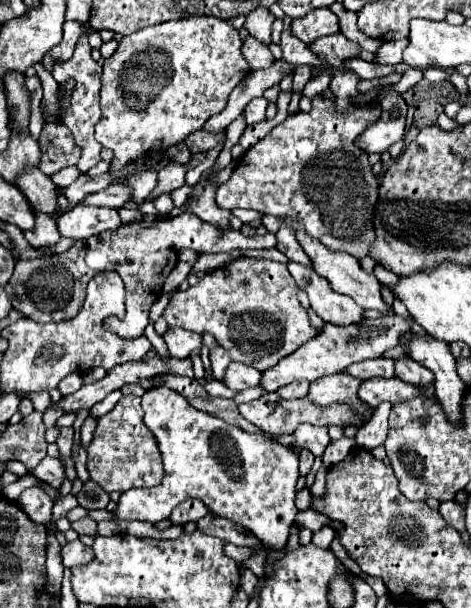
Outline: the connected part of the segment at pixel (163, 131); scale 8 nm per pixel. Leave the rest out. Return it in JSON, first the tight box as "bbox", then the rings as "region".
{"bbox":[95,16,249,172],"region":[[[191,16],[189,20],[171,20],[123,36],[119,48],[103,64],[101,76],[101,120],[95,126],[95,138],[113,150],[109,172],[121,172],[143,156],[167,152],[171,146],[203,128],[203,124],[223,112],[233,88],[249,74],[249,64],[241,54],[239,32],[227,20],[213,16]]]}

